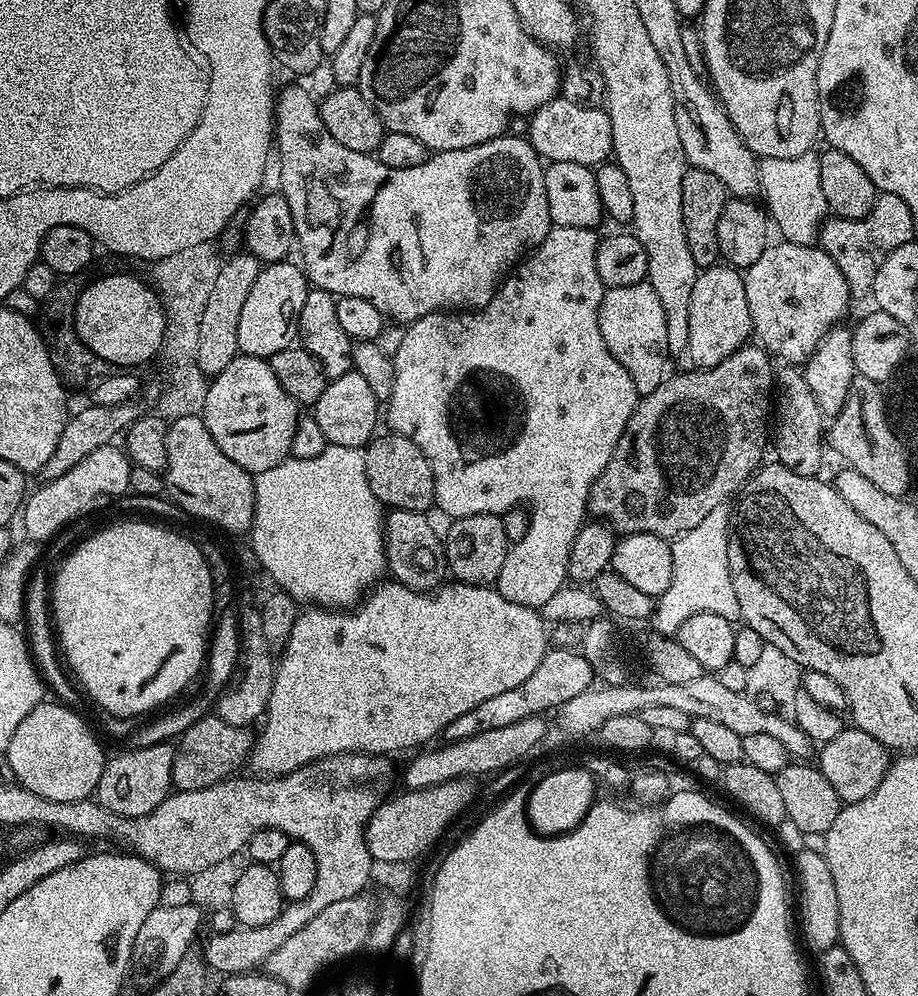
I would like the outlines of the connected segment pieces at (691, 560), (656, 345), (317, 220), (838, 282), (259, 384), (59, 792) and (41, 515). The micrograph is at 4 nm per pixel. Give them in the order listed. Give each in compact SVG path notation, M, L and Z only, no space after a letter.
M719 504L694 526L671 541L674 554L674 578L670 586L655 601L652 609L650 627L653 633L675 637L678 626L694 614L722 614L722 618L733 622L740 620L738 594L734 594L734 582L730 582L728 565L728 530L730 527L730 508Z
M645 282L607 289L598 309L598 326L602 330L602 342L606 342L606 350L610 350L610 354L614 354L614 358L618 358L622 366L626 366L637 393L640 396L649 396L654 390L658 390L669 371L670 353L666 346L666 313L662 310L662 302L658 302L658 294L654 294L654 286Z
M288 84L281 92L279 89L274 100L274 152L277 157L280 155L278 192L286 198L286 206L290 206L290 214L294 217L298 256L300 252L299 259L305 276L315 287L331 292L337 298L366 298L366 302L378 306L378 310L389 321L411 322L431 312L485 308L494 298L497 288L504 283L505 276L520 263L525 254L542 243L554 226L550 218L550 205L546 202L545 165L542 158L523 135L512 135L496 136L490 142L466 146L466 150L432 152L422 166L414 166L410 170L390 170L390 166L382 166L375 155L349 150L347 146L342 146L342 142L338 142L338 138L330 135L330 130L326 130L326 122L322 122L317 97L312 97L302 85Z
M769 243L762 258L743 273L746 306L750 306L755 339L761 340L757 341L764 351L777 361L800 366L820 345L820 339L843 321L850 293L842 270L819 246L779 243Z
M238 354L218 375L211 377L206 398L204 399L203 418L206 430L210 430L210 438L218 442L218 450L226 454L226 458L238 462L247 472L257 473L270 470L270 466L278 466L278 462L287 460L292 451L292 439L298 419L298 405L286 390L282 390L282 382L274 378L274 370L263 356L246 356Z
M42 702L37 708L30 710L30 714L22 718L18 730L14 730L14 738L10 738L6 755L15 783L26 790L34 790L34 794L42 794L42 798L50 802L87 800L95 793L98 778L102 778L102 770L106 763L104 748L96 741L95 734L88 729L88 724L80 717L79 711L60 702L48 703Z
M116 446L90 450L78 466L66 470L60 478L43 481L36 493L29 495L22 505L22 520L24 516L23 535L29 540L37 542L51 541L56 538L61 531L67 528L77 518L83 517L88 507L95 500L100 500L103 496L120 496L128 492L128 483L133 465L127 455L120 452Z

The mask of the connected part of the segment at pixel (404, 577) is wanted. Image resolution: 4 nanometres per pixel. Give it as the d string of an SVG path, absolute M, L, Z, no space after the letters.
M391 509L384 518L384 558L387 571L395 583L415 592L435 590L445 583L448 561L444 559L441 533L432 529L429 517L414 510Z

